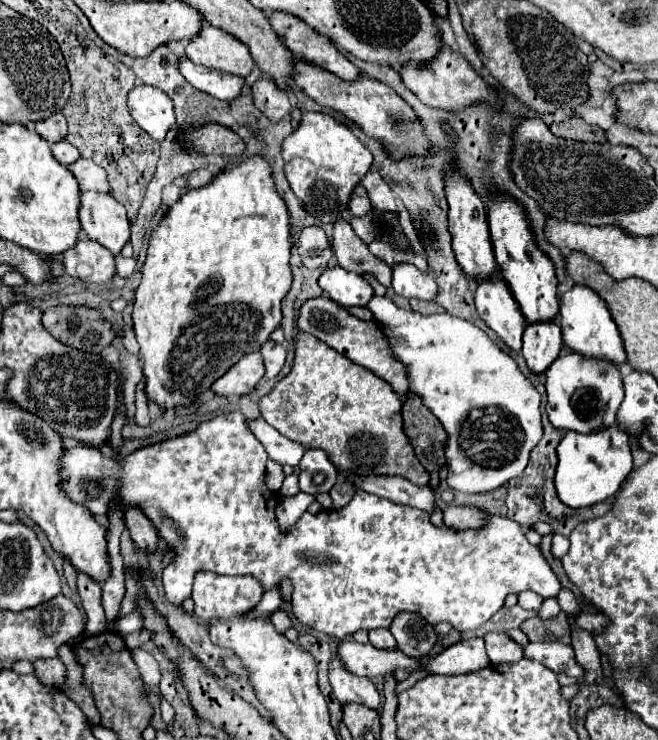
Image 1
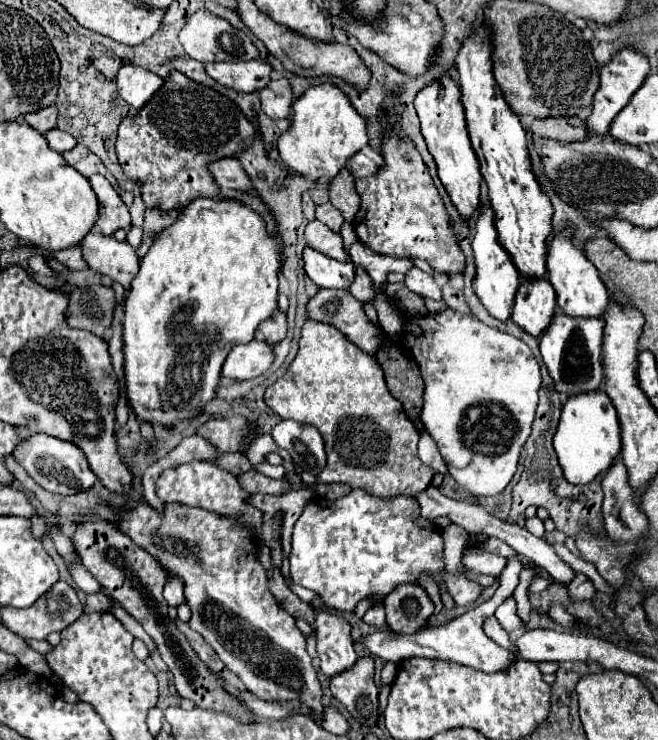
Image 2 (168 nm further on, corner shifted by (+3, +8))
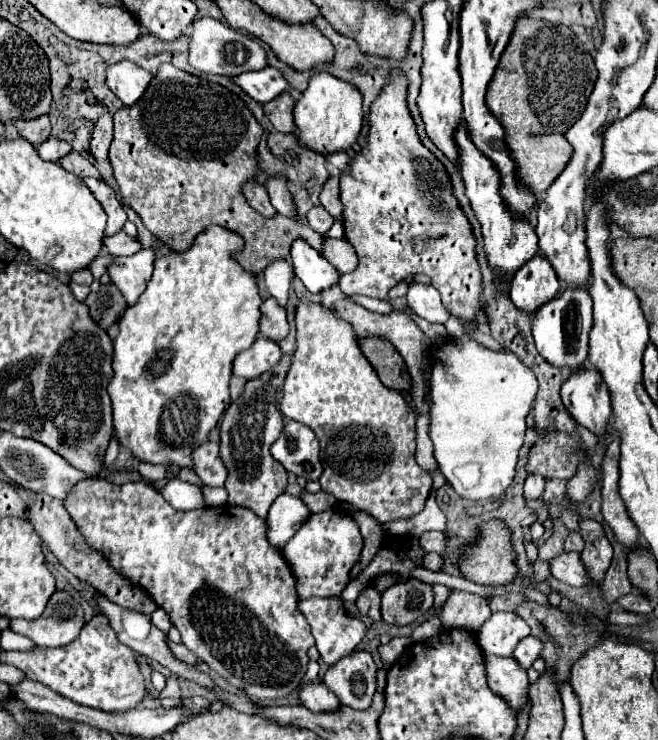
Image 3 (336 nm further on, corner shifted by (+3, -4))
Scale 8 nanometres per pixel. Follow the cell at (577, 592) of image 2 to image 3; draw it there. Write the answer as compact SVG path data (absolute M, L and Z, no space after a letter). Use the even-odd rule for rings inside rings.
M592 518L582 520L580 534L584 538L582 562L588 570L588 574L592 576L592 580L596 580L596 584L600 584L600 580L604 578L604 574L610 566L610 560L612 560L612 546L604 536L602 524Z

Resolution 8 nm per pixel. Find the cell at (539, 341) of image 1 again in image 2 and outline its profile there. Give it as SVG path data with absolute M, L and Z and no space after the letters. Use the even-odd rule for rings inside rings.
M548 280L522 282L516 294L512 320L530 336L538 338L556 312L556 292Z

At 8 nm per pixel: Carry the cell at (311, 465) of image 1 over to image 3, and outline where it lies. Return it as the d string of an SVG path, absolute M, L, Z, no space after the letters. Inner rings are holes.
M286 422L280 438L272 444L270 452L288 472L296 476L318 480L322 474L318 438L308 426L300 422Z

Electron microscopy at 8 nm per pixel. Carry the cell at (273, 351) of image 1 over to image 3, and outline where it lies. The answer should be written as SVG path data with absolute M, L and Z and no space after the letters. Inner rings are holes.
M268 296L262 306L260 306L260 312L262 312L262 320L260 320L260 334L270 338L270 340L276 340L280 342L286 334L288 334L288 320L286 320L286 308L278 306L278 302Z

